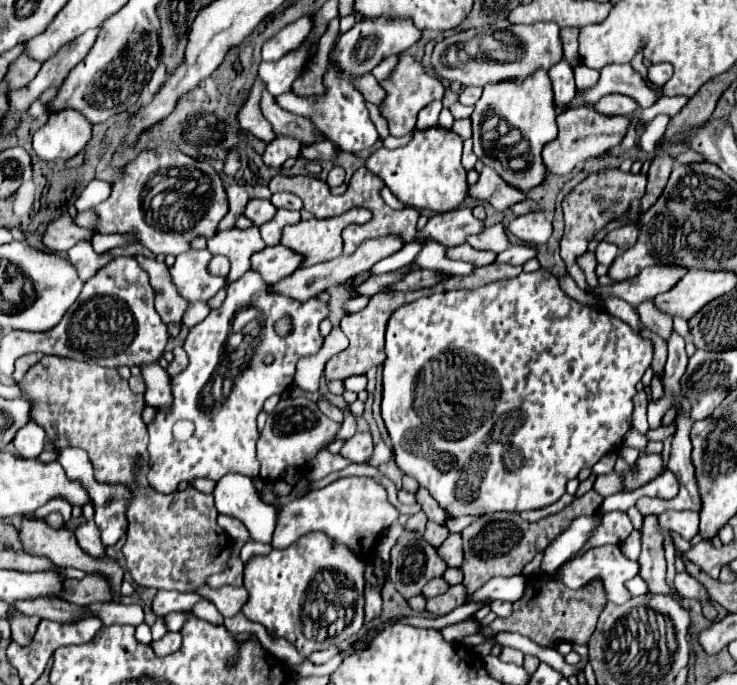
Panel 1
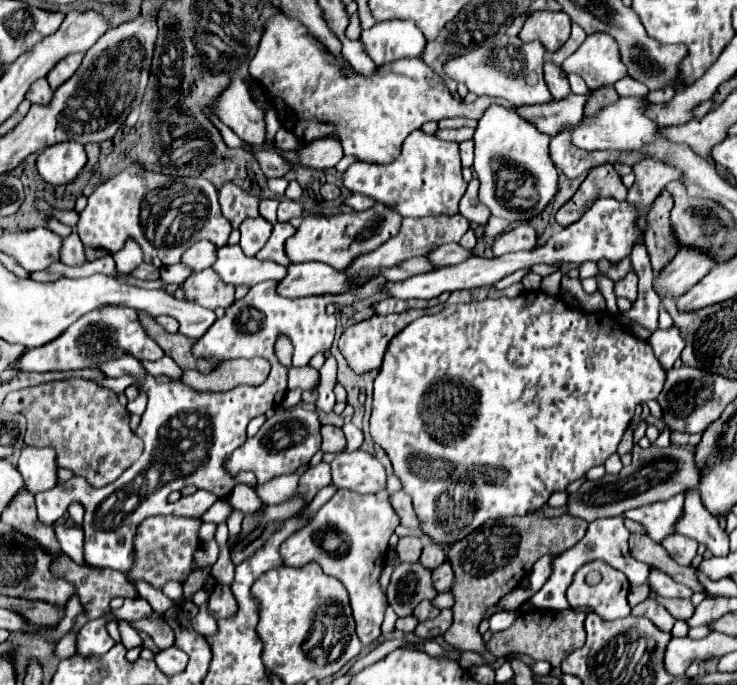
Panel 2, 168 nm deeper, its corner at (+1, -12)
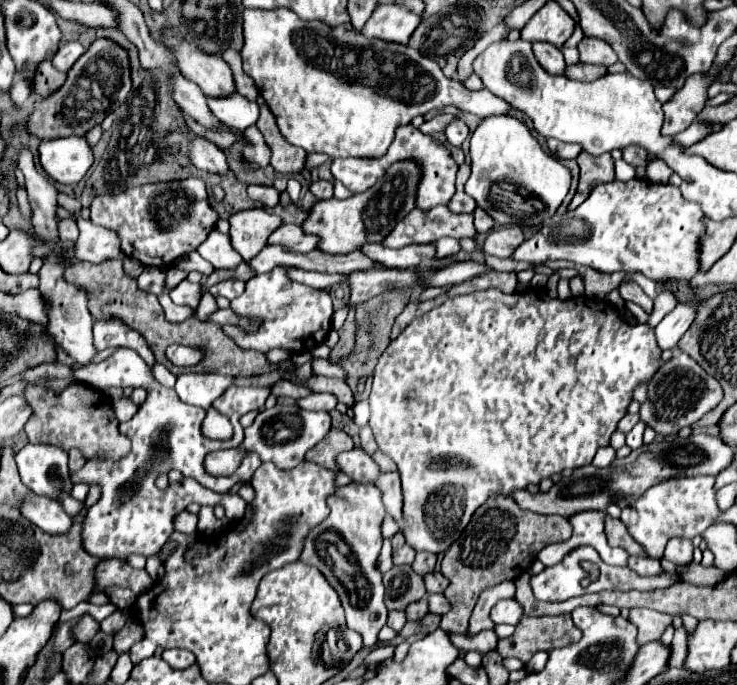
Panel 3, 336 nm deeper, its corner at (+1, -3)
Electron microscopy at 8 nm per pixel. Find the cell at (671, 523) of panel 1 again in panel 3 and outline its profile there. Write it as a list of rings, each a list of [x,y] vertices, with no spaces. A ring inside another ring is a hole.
[[[671,539],[665,547],[665,559],[675,565],[687,565],[693,561],[693,545],[689,539]]]

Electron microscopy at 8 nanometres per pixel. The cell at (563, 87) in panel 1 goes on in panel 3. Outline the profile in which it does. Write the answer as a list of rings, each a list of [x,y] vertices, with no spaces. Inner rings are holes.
[[[533,43],[533,53],[539,61],[539,65],[549,71],[551,75],[561,75],[565,69],[565,61],[563,61],[563,53],[561,49],[553,47],[551,43]]]

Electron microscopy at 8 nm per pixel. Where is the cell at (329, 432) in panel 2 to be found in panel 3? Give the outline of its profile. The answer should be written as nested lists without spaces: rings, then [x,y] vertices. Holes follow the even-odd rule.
[[[331,429],[329,435],[327,435],[321,443],[317,443],[317,447],[313,447],[313,449],[305,455],[305,461],[311,461],[311,463],[317,463],[317,465],[327,467],[327,469],[331,469],[331,471],[337,471],[337,463],[335,463],[337,455],[339,455],[341,451],[349,451],[349,449],[353,449],[353,447],[355,447],[355,445],[353,445],[353,439],[351,439],[345,431],[341,431],[341,429]]]

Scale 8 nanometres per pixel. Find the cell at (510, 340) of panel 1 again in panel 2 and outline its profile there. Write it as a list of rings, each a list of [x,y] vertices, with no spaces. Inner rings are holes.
[[[523,292],[515,298],[501,296],[471,304],[451,304],[437,314],[425,314],[413,320],[407,328],[403,328],[403,332],[389,342],[383,366],[375,378],[369,426],[375,444],[387,452],[403,490],[413,498],[415,512],[421,516],[421,528],[437,544],[453,544],[491,518],[527,516],[541,510],[553,492],[565,490],[571,482],[583,478],[587,470],[601,466],[611,454],[617,452],[617,446],[635,414],[635,406],[651,398],[655,400],[663,390],[663,382],[665,370],[653,356],[649,342],[633,336],[609,312],[585,312],[567,306],[561,298],[545,292]],[[431,460],[445,460],[449,464],[431,464]]]

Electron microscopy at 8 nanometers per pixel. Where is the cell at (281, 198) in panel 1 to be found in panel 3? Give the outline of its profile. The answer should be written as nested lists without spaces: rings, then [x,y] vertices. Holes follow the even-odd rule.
[[[249,185],[249,187],[247,187],[247,195],[249,195],[255,203],[259,203],[259,205],[263,205],[263,207],[269,207],[269,209],[279,203],[279,193],[277,193],[273,187]]]

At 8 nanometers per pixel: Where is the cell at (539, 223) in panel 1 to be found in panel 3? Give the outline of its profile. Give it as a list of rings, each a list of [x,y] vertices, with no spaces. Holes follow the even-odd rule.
[[[501,227],[489,233],[489,237],[483,243],[483,253],[485,255],[495,255],[495,257],[511,257],[517,245],[523,243],[523,231],[521,227]]]

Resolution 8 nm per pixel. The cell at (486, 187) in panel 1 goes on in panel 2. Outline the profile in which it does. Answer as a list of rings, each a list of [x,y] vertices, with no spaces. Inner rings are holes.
[[[473,176],[473,180],[471,180],[469,186],[467,186],[465,196],[461,198],[459,212],[461,212],[471,224],[477,224],[477,226],[485,226],[487,220],[491,218],[489,208],[479,200],[479,180],[477,180],[475,176]]]

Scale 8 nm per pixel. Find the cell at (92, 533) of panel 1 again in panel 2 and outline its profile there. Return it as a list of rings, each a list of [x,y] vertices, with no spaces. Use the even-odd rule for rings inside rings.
[[[79,526],[75,528],[55,528],[55,534],[59,538],[59,544],[61,544],[61,550],[71,556],[73,562],[77,564],[85,564],[83,560],[83,544],[85,544],[85,538],[83,538],[83,530]]]

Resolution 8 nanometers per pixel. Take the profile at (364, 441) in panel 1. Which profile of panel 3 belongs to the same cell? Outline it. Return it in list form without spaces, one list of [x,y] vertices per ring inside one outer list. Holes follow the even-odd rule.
[[[359,447],[345,451],[337,455],[337,467],[339,471],[347,473],[355,483],[373,483],[379,475],[377,463]]]

